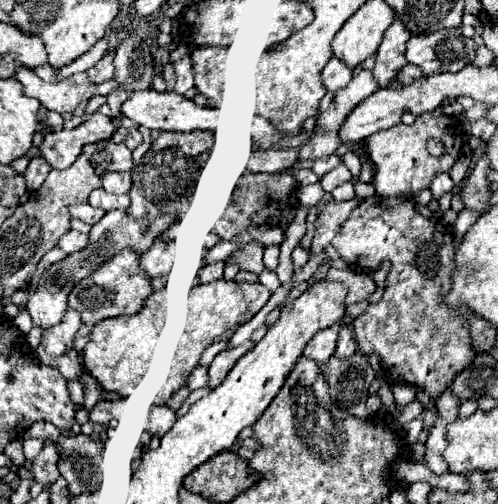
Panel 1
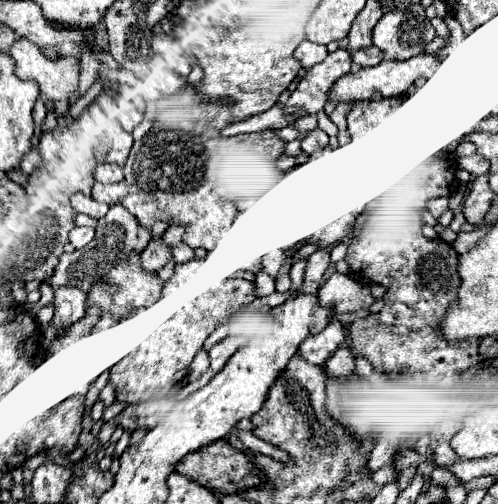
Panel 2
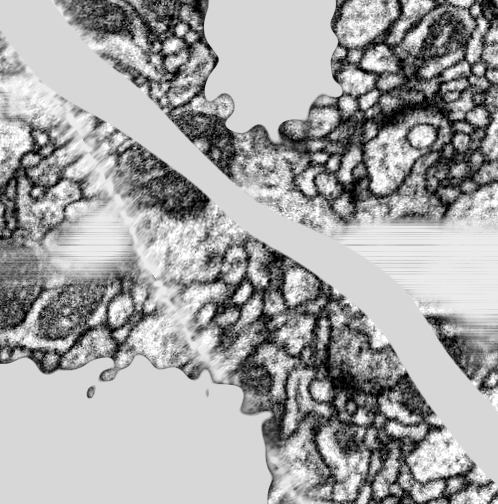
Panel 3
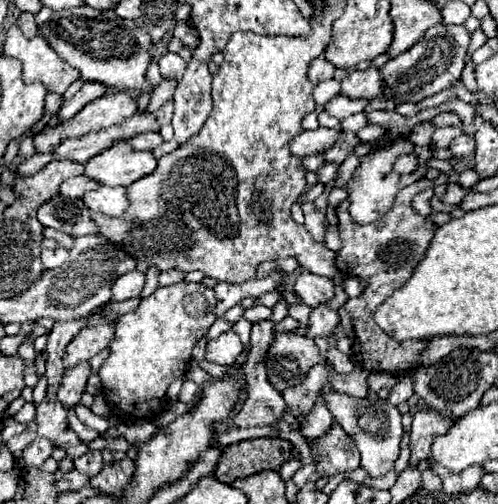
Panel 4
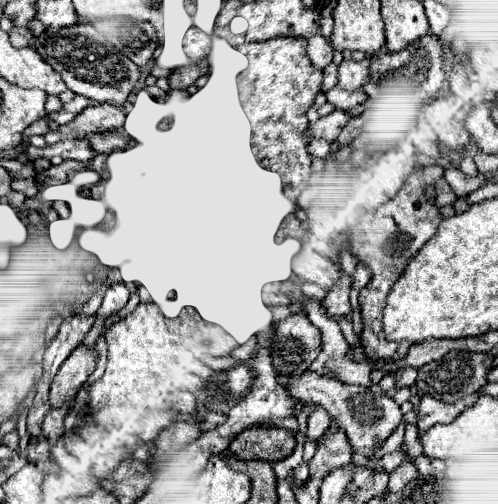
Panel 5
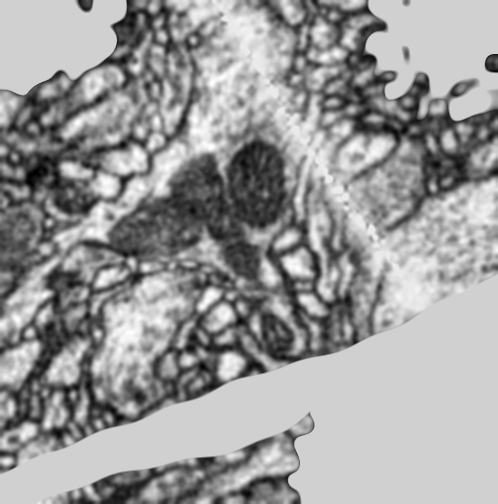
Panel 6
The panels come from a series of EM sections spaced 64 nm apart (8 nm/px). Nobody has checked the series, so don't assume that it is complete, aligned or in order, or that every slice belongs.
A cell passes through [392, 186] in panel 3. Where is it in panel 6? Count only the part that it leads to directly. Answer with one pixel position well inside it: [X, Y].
[367, 149]

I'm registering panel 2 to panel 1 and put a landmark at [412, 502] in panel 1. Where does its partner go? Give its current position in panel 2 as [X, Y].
[416, 491]

